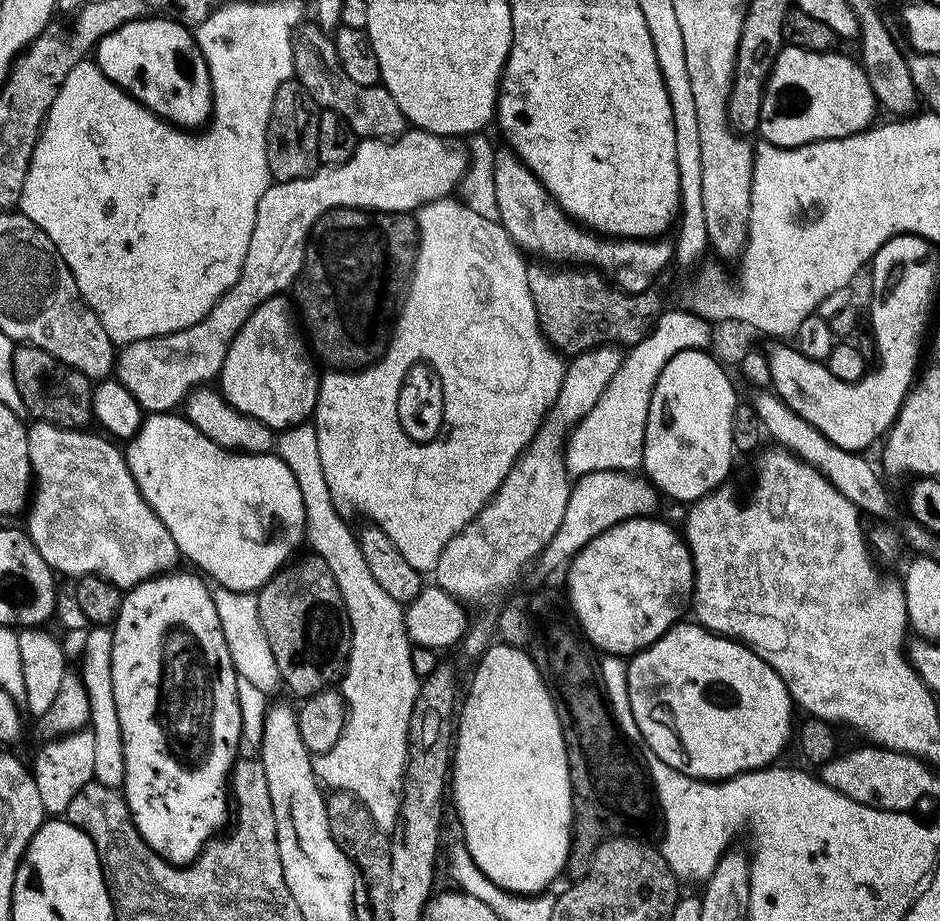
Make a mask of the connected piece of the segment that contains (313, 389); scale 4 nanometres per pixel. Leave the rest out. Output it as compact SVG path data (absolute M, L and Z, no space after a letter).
M284 294L272 296L259 304L250 314L246 326L238 330L218 377L218 390L231 408L262 422L267 428L293 428L295 424L305 423L316 411L316 393L320 390L320 381L315 367L317 365L310 355L309 345L298 327L293 301Z

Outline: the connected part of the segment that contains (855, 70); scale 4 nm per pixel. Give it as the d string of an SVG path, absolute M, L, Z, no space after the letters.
M791 46L781 48L768 75L760 111L758 132L767 143L779 148L801 148L816 140L852 136L873 123L878 101L870 90L870 82L853 57L851 60L838 53L836 50L807 52Z

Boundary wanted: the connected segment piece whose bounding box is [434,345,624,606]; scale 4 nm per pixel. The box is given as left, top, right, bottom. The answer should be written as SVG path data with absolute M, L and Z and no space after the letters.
M600 345L569 361L558 398L544 416L534 438L487 505L443 547L434 573L435 587L446 590L468 606L488 604L498 599L531 561L539 559L566 514L572 485L564 460L567 439L601 400L606 386L620 369L623 357L619 347Z

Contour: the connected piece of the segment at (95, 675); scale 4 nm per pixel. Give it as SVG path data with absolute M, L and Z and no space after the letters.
M104 626L91 627L86 636L86 645L80 657L80 675L89 700L89 722L94 734L95 783L108 788L121 787L124 783L125 760L122 746L121 726L118 724L117 707L114 704L112 666L112 633Z

